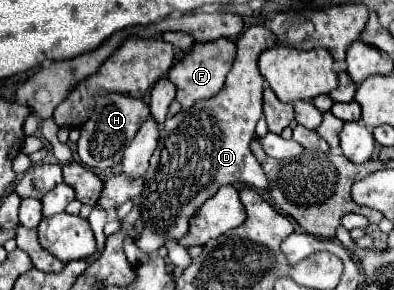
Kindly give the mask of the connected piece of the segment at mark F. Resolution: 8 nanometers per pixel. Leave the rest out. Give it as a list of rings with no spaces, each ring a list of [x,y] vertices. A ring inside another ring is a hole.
[[[217,39],[209,43],[195,43],[193,49],[169,71],[169,79],[173,79],[177,87],[177,101],[183,105],[183,109],[189,109],[195,101],[213,97],[225,83],[225,75],[231,69],[231,63],[235,59],[235,43],[229,39]]]

